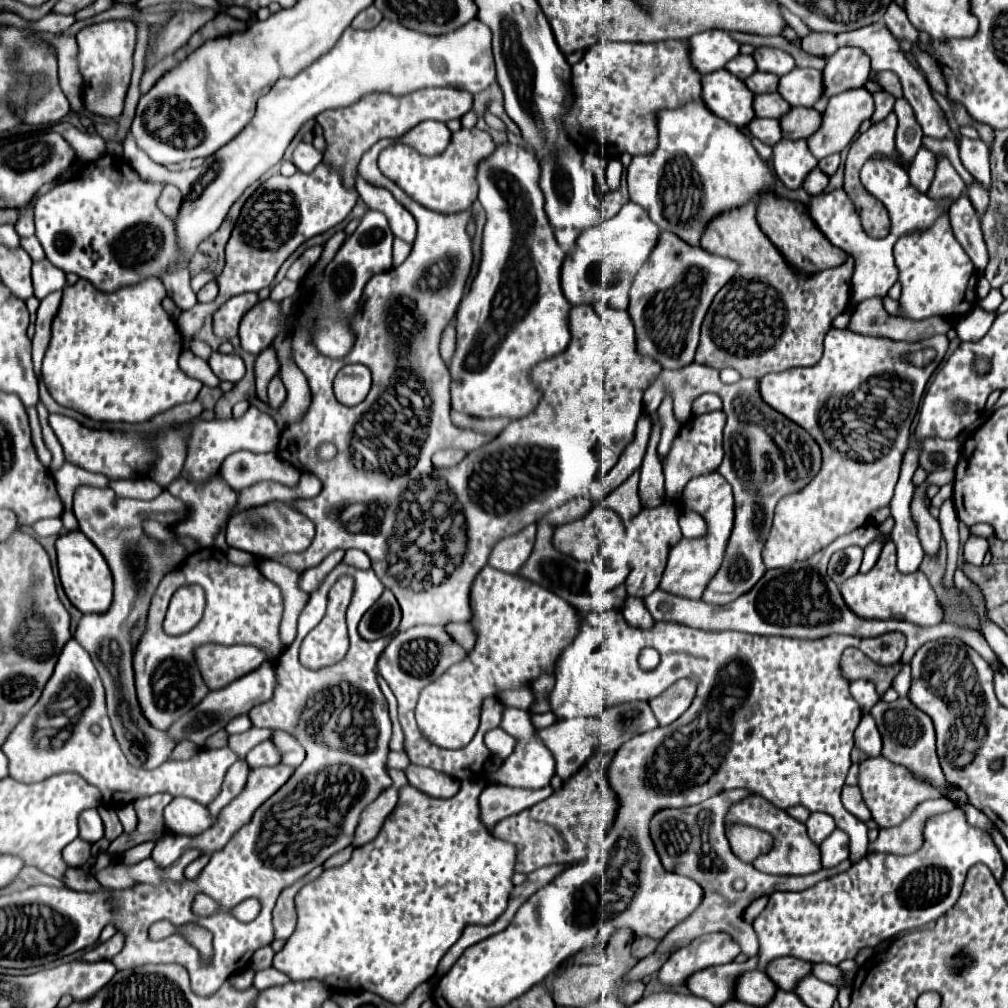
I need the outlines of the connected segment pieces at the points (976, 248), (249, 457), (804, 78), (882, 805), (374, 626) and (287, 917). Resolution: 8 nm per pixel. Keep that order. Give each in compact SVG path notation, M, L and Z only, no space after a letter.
M966 196L964 200L960 200L959 197L954 202L950 210L950 226L954 232L954 238L962 244L972 264L976 266L976 270L984 272L988 264L988 252L982 238L982 230L980 230L980 216L976 216L974 206L970 204Z
M246 450L228 456L220 468L220 476L234 492L242 492L262 480L276 480L288 488L300 482L300 470L279 456L254 454Z
M794 68L780 78L778 92L790 106L812 108L824 96L822 72L816 68Z
M882 756L866 758L860 764L858 770L858 788L862 792L862 798L872 812L872 818L880 828L892 828L904 822L908 814L928 798L942 798L944 790L936 790L934 786L928 786L928 782L920 782L920 778L912 778L904 766L892 766L892 762Z
M386 590L382 598L366 612L360 622L360 634L364 640L378 640L382 636L392 636L400 624L400 606L396 596Z
M322 866L310 870L304 878L300 878L298 882L294 882L292 886L288 886L276 906L274 906L274 912L272 912L272 922L274 922L274 938L290 938L294 928L296 928L296 904L294 904L294 896L298 894L298 890L308 884L310 880L316 880L320 874L322 874Z

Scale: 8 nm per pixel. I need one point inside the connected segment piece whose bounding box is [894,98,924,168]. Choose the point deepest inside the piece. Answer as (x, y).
(909, 138)

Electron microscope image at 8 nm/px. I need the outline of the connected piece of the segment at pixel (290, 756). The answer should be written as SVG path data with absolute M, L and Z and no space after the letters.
M276 730L272 740L282 752L282 764L300 766L300 762L304 762L304 748L300 746L300 742L296 742L296 738L292 738L292 734Z

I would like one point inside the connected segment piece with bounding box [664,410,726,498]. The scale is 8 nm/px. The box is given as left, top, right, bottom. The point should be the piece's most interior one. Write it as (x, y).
(697, 449)

